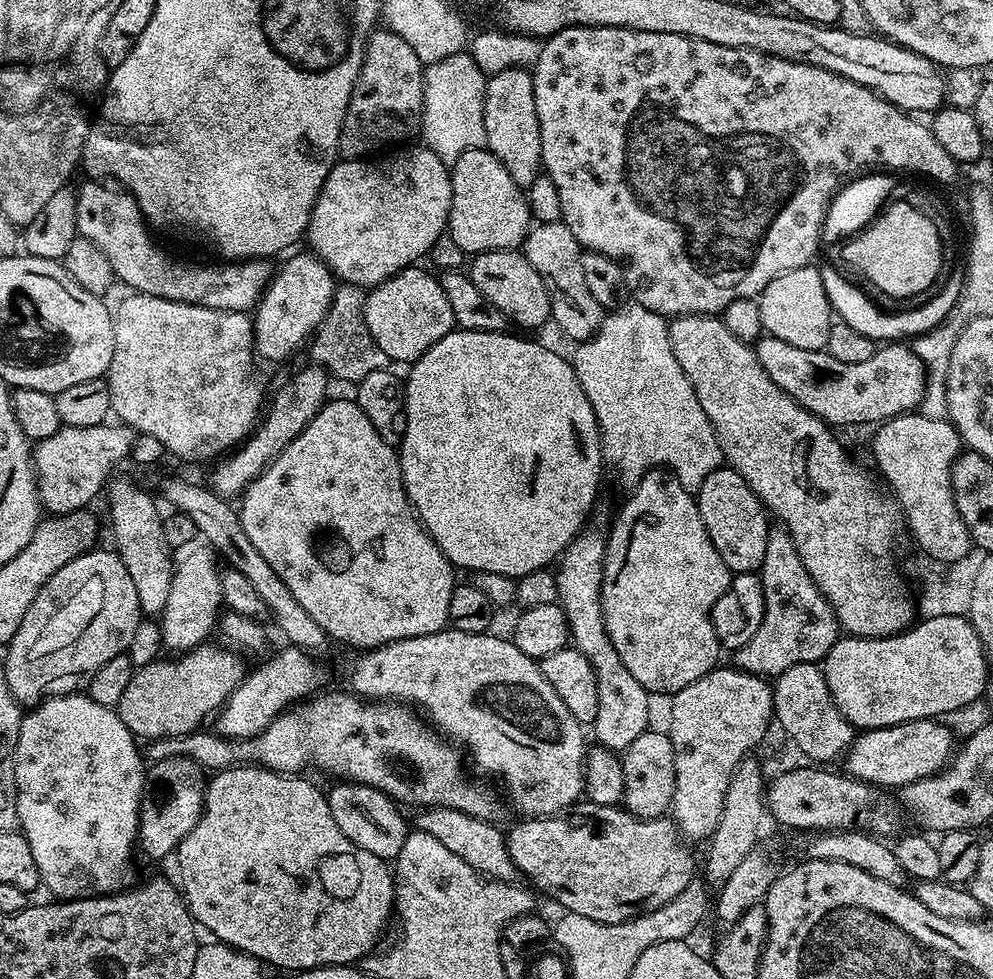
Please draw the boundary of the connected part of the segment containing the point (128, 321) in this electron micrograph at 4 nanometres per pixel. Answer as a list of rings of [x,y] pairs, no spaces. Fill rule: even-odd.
[[[141,292],[128,294],[114,308],[114,358],[110,358],[106,373],[115,419],[137,434],[158,438],[165,453],[172,455],[173,452],[184,460],[214,456],[239,445],[255,429],[265,403],[256,368],[252,365],[252,321],[248,312],[214,310],[201,304],[174,302]]]

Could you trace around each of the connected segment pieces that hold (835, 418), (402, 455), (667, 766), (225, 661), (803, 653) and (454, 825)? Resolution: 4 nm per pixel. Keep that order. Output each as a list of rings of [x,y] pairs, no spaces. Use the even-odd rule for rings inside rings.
[[[769,335],[761,337],[754,347],[762,368],[766,374],[770,374],[770,378],[774,378],[776,385],[806,410],[813,412],[819,420],[825,420],[829,426],[854,423],[876,426],[885,420],[893,420],[896,416],[919,409],[927,390],[928,370],[922,358],[904,342],[888,342],[877,347],[874,358],[867,362],[838,362],[838,358],[834,358],[827,350],[802,350],[798,346],[790,346],[790,342],[782,342],[782,338]]]
[[[460,328],[444,335],[434,342],[430,350],[418,357],[406,375],[404,386],[404,413],[406,430],[398,445],[400,469],[404,479],[404,489],[408,501],[415,508],[420,523],[428,531],[442,550],[446,558],[457,569],[465,568],[468,574],[489,572],[519,578],[539,568],[549,567],[568,548],[568,543],[585,527],[592,503],[596,500],[596,491],[600,488],[600,464],[602,468],[602,445],[600,427],[594,418],[590,398],[574,374],[571,359],[567,355],[559,356],[552,348],[539,344],[536,340],[527,340],[527,335],[511,336],[511,331],[479,332]]]
[[[663,731],[643,732],[622,754],[624,775],[623,807],[643,820],[659,820],[669,815],[674,798],[674,746]]]
[[[205,642],[197,645],[188,652],[173,655],[172,660],[157,658],[146,666],[135,669],[122,694],[122,702],[115,706],[116,713],[126,722],[126,726],[132,735],[141,741],[161,740],[164,736],[185,736],[191,732],[203,729],[204,724],[213,719],[219,713],[220,707],[226,702],[232,691],[244,681],[246,667],[235,656],[237,653],[231,647],[219,648],[213,642]]]
[[[772,526],[768,529],[766,558],[758,569],[758,575],[766,598],[766,614],[762,614],[762,626],[758,626],[754,638],[750,638],[746,646],[735,649],[735,667],[755,676],[775,678],[781,676],[790,666],[823,661],[830,646],[834,646],[834,642],[841,639],[842,629],[832,612],[832,607],[828,605],[828,599],[820,593],[818,586],[810,578],[806,566],[802,566],[802,558],[798,558],[794,542],[782,526]]]
[[[446,806],[420,808],[417,813],[416,824],[414,820],[415,831],[422,834],[431,834],[437,842],[442,842],[442,846],[446,846],[446,850],[458,854],[458,858],[462,858],[462,862],[466,862],[466,866],[470,866],[475,872],[481,872],[483,876],[487,876],[490,880],[512,882],[517,879],[518,873],[508,853],[508,842],[505,833],[503,831],[499,832],[496,829],[497,825],[493,821],[479,820],[470,814],[462,814],[462,810],[450,810]]]

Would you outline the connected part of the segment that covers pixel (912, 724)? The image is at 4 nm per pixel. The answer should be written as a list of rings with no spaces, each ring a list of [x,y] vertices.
[[[936,718],[931,720],[907,720],[898,726],[870,728],[861,731],[848,747],[848,751],[842,760],[842,768],[847,775],[853,776],[855,780],[875,784],[881,790],[889,790],[888,788],[899,790],[910,782],[918,782],[922,778],[933,776],[947,765],[953,755],[952,732],[944,725],[944,722]]]

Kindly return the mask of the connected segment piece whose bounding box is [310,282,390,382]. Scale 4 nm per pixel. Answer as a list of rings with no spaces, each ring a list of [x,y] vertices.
[[[337,283],[336,293],[328,307],[328,313],[325,314],[324,320],[317,326],[311,337],[311,363],[323,368],[329,377],[336,379],[337,376],[340,380],[359,382],[362,378],[366,378],[366,374],[374,374],[374,370],[389,367],[388,355],[382,351],[382,346],[378,346],[378,342],[374,342],[366,326],[365,295],[365,289],[360,288],[357,284]]]

